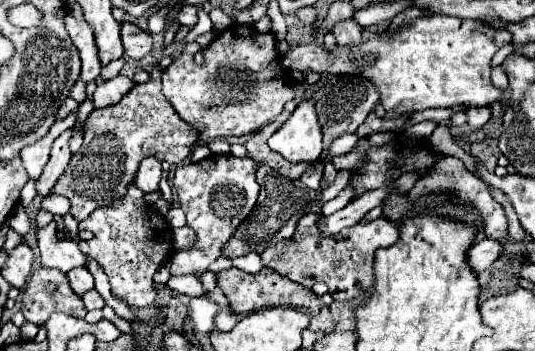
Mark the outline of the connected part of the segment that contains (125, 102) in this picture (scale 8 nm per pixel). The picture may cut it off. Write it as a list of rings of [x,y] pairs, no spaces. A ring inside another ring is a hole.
[[[152,68],[150,70],[150,82],[146,84],[136,84],[118,104],[108,106],[108,108],[96,108],[84,128],[84,144],[80,146],[80,150],[76,154],[72,154],[64,174],[58,178],[56,186],[54,186],[54,194],[66,196],[70,200],[70,214],[80,222],[84,218],[88,218],[94,210],[110,206],[112,202],[120,200],[126,194],[126,188],[132,184],[138,164],[146,158],[146,156],[154,156],[158,160],[166,160],[170,164],[182,164],[190,152],[192,146],[198,138],[198,132],[184,120],[180,120],[180,116],[174,112],[174,108],[168,104],[168,100],[164,98],[162,90],[162,70],[160,68]]]

